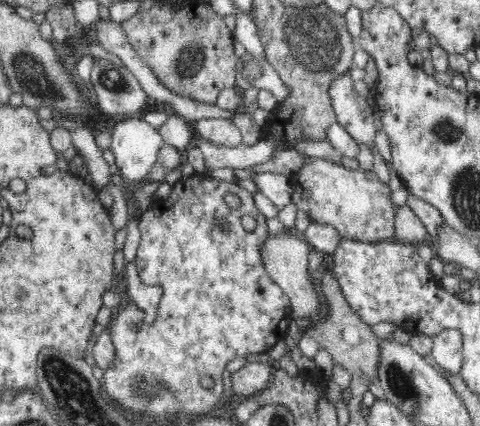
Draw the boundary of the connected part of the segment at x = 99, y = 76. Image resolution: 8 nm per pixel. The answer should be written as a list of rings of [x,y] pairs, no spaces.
[[[97,58],[88,77],[106,117],[141,115],[145,111],[147,93],[125,66]]]

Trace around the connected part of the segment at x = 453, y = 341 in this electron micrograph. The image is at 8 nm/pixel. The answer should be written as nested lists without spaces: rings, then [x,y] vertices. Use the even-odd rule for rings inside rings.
[[[448,328],[434,336],[429,357],[437,370],[460,374],[463,368],[463,343],[459,331]]]

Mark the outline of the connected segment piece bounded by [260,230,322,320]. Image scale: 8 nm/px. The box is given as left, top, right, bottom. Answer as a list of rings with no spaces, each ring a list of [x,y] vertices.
[[[286,230],[280,234],[274,234],[274,236],[270,234],[260,248],[264,269],[273,282],[287,294],[291,303],[292,318],[296,320],[304,317],[317,317],[319,308],[322,306],[320,297],[314,293],[316,285],[308,276],[308,254],[311,249],[310,245],[298,238],[297,234],[288,234]]]

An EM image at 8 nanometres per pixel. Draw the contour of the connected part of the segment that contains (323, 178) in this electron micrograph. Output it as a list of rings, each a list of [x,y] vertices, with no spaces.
[[[310,156],[304,167],[291,176],[293,184],[293,203],[312,217],[314,223],[335,226],[341,239],[375,243],[395,238],[395,214],[398,207],[390,197],[390,186],[382,183],[374,171],[353,170],[336,165],[330,160]]]

